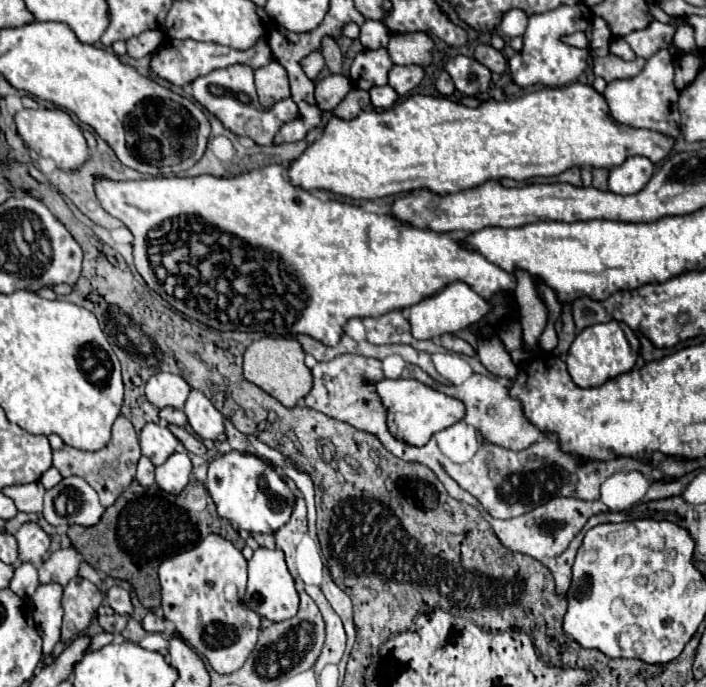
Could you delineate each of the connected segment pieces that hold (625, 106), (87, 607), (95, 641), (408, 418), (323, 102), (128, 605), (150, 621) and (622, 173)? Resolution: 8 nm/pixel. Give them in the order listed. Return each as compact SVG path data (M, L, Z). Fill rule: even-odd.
M660 49L646 59L644 69L624 81L612 81L606 85L604 99L608 103L614 121L634 129L654 129L672 137L680 135L680 113L678 113L678 89L674 87L674 61L668 49Z
M76 577L64 587L64 597L62 597L62 607L64 607L64 623L62 623L62 639L70 641L78 633L82 633L90 619L96 615L96 609L102 601L100 589L82 579Z
M108 631L98 633L98 635L94 635L94 637L92 637L92 645L90 645L90 649L88 649L88 651L96 651L96 649L100 649L100 647L104 647L104 645L112 643L112 641L114 641L114 633L108 633Z
M384 379L376 387L378 387L378 395L382 397L382 403L388 409L388 427L392 435L416 447L426 445L426 441L434 433L452 427L466 415L466 407L462 407L458 399L434 391L432 387L416 379Z
M330 75L316 85L316 103L322 111L332 111L350 89L350 79L346 79L344 75Z
M110 587L108 589L108 605L118 613L118 615L132 615L132 601L130 601L130 593L122 587Z
M148 613L142 621L142 627L150 633L162 633L166 629L166 621L162 617L156 617L154 613Z
M628 157L626 163L612 167L608 177L608 189L612 193L638 193L652 177L654 165L646 157Z

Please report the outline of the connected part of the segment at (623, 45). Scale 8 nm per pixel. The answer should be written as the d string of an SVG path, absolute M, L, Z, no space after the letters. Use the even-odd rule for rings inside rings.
M616 37L616 39L612 39L612 41L610 41L610 53L618 55L618 57L622 57L622 59L626 59L626 61L636 59L634 51L630 49L630 45L628 45L622 37Z

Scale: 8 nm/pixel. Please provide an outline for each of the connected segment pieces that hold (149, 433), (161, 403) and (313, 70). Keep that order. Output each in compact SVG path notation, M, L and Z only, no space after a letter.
M146 423L138 435L138 441L142 455L148 457L154 465L164 463L166 457L180 447L180 441L170 433L170 429L158 423Z
M156 373L146 383L146 399L158 409L176 407L182 409L190 395L190 385L186 379L174 373Z
M320 51L310 53L310 55L302 61L302 67L304 67L304 71L306 71L306 75L308 75L310 79L316 79L316 75L318 75L318 73L322 71L322 67L324 67L322 53L320 53Z

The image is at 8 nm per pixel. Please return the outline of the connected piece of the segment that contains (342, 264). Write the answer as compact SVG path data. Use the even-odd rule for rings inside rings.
M284 163L268 165L262 173L250 171L238 177L230 179L218 179L212 175L200 175L200 177L156 177L156 179L144 179L144 181L108 181L100 179L96 181L96 197L102 203L102 207L116 219L120 219L134 235L134 265L136 271L144 277L148 287L156 291L162 299L166 299L174 309L180 313L212 327L218 331L260 331L272 337L294 337L294 335L310 335L316 341L322 341L328 347L334 347L338 339L344 335L344 327L354 317L370 317L370 315L386 315L386 311L400 311L406 307L412 307L428 297L434 297L438 291L442 291L446 285L462 281L468 287L472 287L482 299L492 299L496 293L514 293L516 289L516 277L508 271L502 271L498 265L490 263L484 255L476 253L474 249L464 247L462 239L456 239L452 233L436 233L432 229L418 229L414 225L408 225L394 215L378 215L378 213L366 213L364 209L342 203L342 201L320 201L308 191L292 187L284 179ZM170 259L178 259L174 263L174 271L170 271Z

